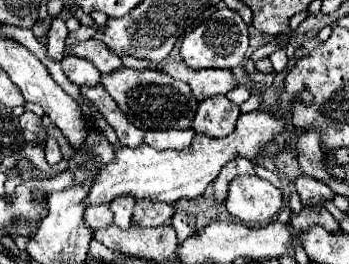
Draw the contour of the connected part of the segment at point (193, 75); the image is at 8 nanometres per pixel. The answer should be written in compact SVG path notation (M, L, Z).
M169 62L163 68L163 72L167 72L177 80L187 82L197 100L203 100L215 94L227 94L233 88L237 88L237 80L231 70L215 70L215 68L193 70L185 62Z

